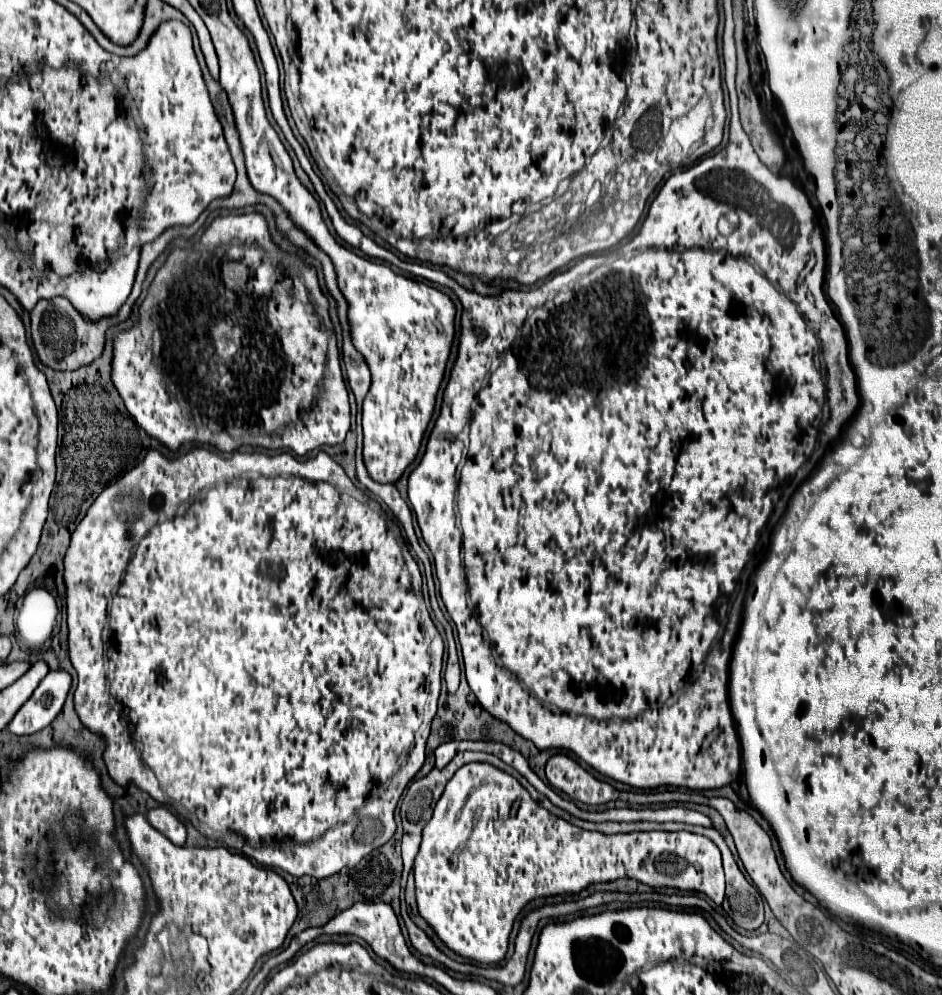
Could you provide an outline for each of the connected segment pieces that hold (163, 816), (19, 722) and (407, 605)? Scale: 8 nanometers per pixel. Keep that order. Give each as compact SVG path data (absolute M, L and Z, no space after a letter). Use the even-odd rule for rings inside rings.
M153 808L153 810L149 810L147 820L161 834L165 834L175 846L185 846L185 842L187 842L187 830L185 830L183 822L175 814L171 814L167 808Z
M63 670L49 672L41 680L33 696L27 700L27 704L21 706L21 710L9 722L7 726L9 732L35 734L47 728L55 720L55 716L61 712L69 688L71 688L71 674Z
M195 448L169 460L157 450L149 450L141 464L103 490L71 536L71 546L65 556L65 584L69 656L79 676L75 710L89 730L105 736L107 748L103 758L117 784L133 780L157 802L171 807L177 816L191 820L207 838L219 840L263 866L279 866L293 876L333 876L341 868L353 868L361 858L393 838L397 830L397 802L425 762L425 744L441 692L443 638L427 612L421 590L413 588L422 587L418 564L403 538L397 536L393 522L385 520L381 508L383 506L361 492L325 452L299 462L291 454L269 458L263 454L237 452L231 458L223 458L205 448ZM105 620L111 628L111 644L107 644L107 648L101 642ZM105 656L109 658L107 678L111 680L111 696L105 686Z

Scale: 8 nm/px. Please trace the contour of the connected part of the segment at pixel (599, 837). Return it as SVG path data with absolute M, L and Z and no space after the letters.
M485 762L465 764L449 780L441 800L435 806L433 818L423 830L423 842L419 854L415 856L413 870L419 914L453 952L483 964L495 964L505 958L515 916L529 900L537 896L581 892L593 882L609 882L627 876L649 886L697 890L707 894L715 904L721 904L725 898L721 854L709 838L685 830L631 832L611 836L581 830L563 818L549 814L513 776Z

